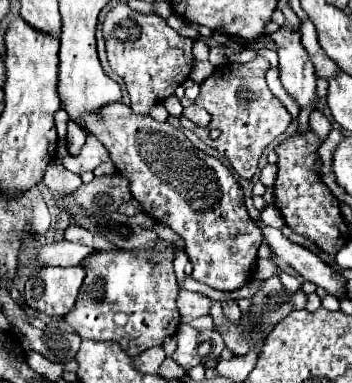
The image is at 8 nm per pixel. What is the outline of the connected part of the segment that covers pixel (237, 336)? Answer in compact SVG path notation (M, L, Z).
M270 277L266 281L262 281L260 289L254 293L254 297L250 299L250 309L248 313L242 313L240 321L238 323L230 323L224 313L222 313L222 307L220 303L214 303L212 309L210 309L210 315L214 319L214 329L222 335L226 347L234 353L234 357L244 357L250 347L258 345L260 341L264 341L268 337L268 333L276 327L278 321L282 321L284 317L288 317L292 313L292 293L288 293L280 281L280 277Z

